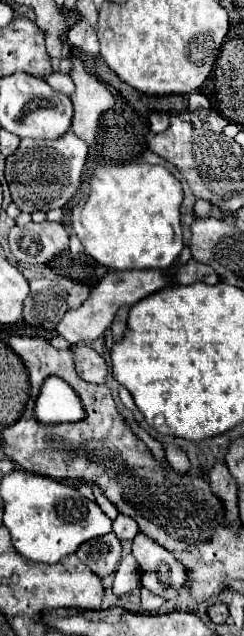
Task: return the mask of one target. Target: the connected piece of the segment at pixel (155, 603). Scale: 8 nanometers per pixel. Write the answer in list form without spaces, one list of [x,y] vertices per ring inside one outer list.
[[[142,587],[140,591],[140,601],[145,610],[153,612],[159,610],[159,608],[165,602],[165,599],[157,595],[153,595],[147,589]]]

